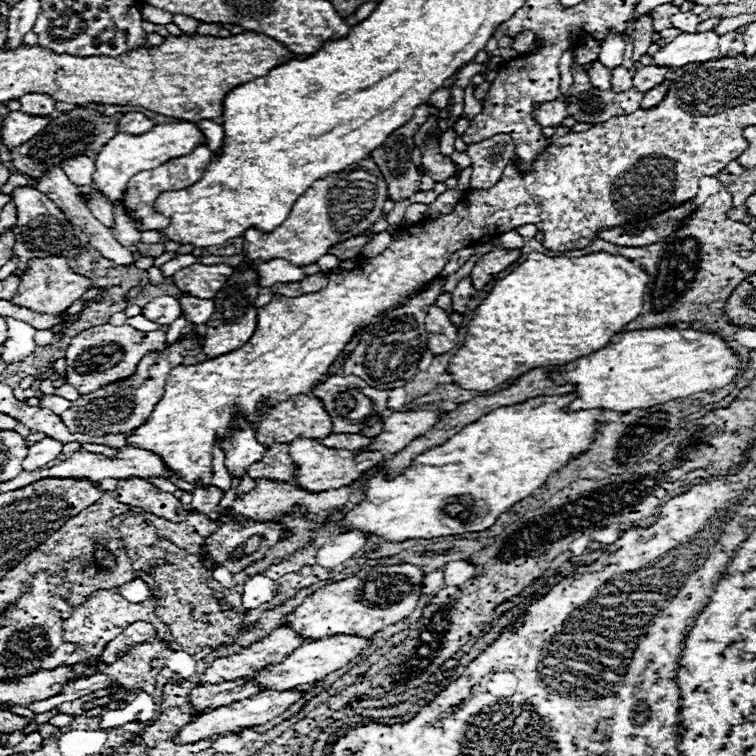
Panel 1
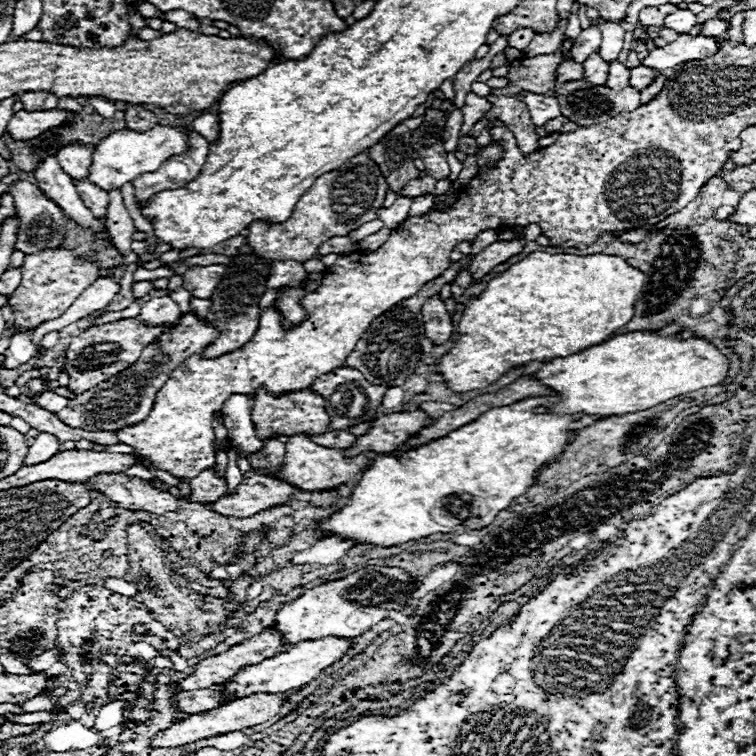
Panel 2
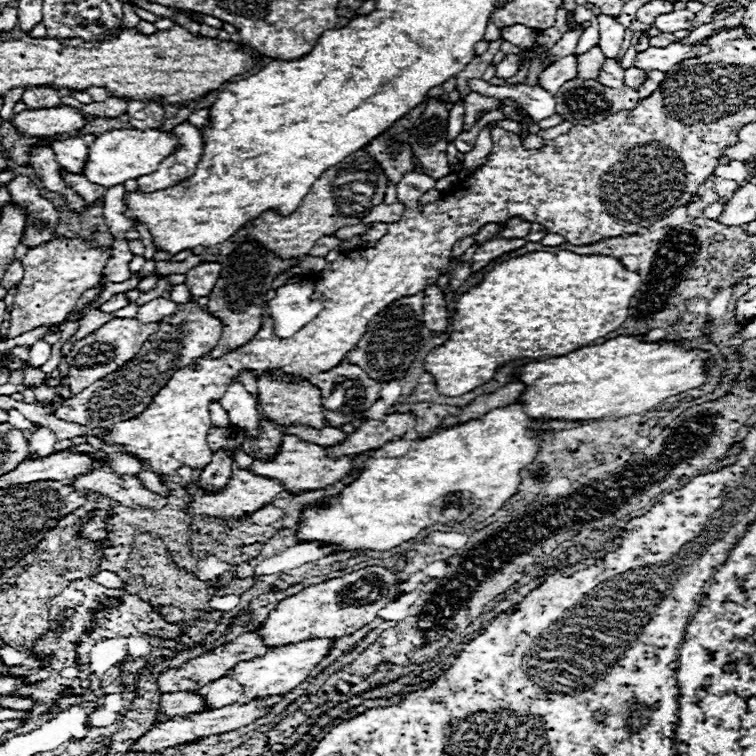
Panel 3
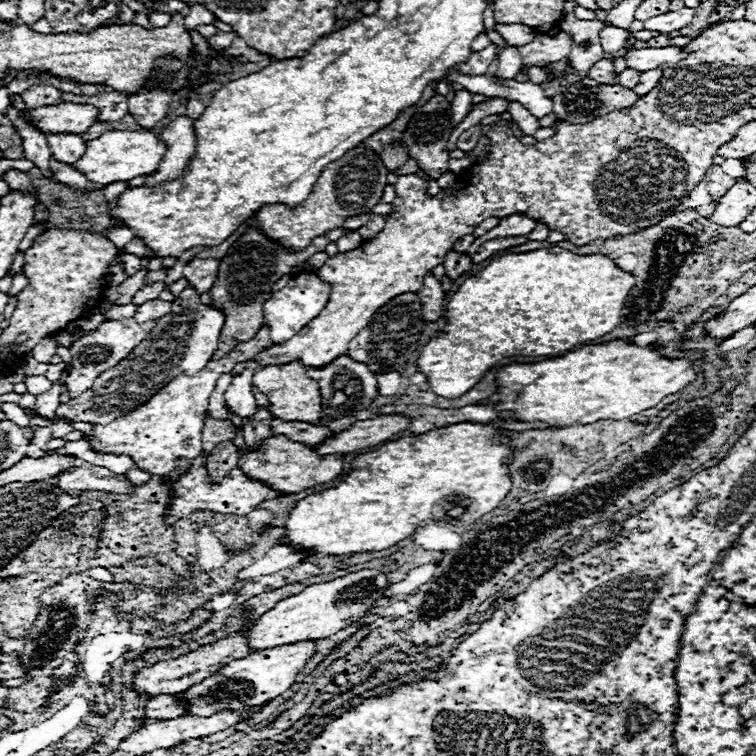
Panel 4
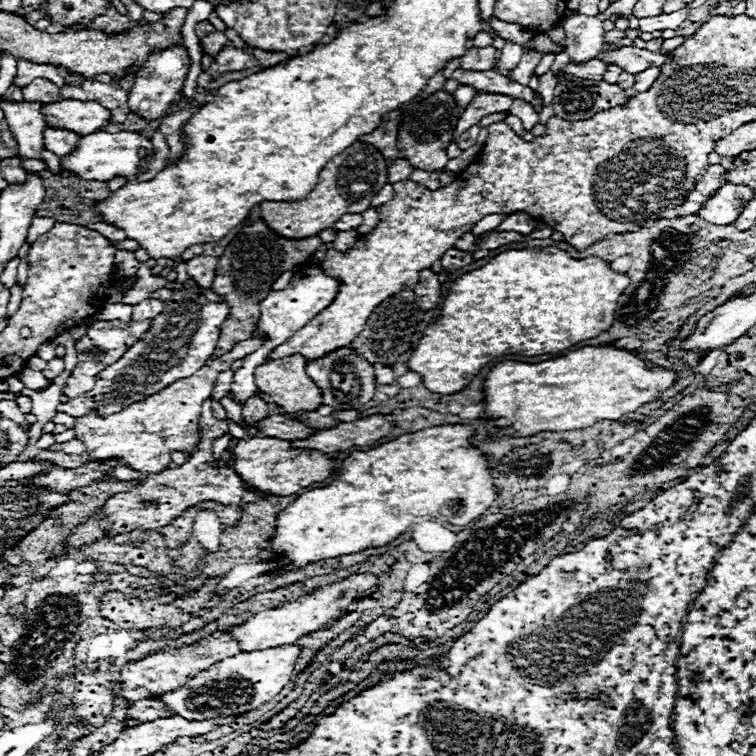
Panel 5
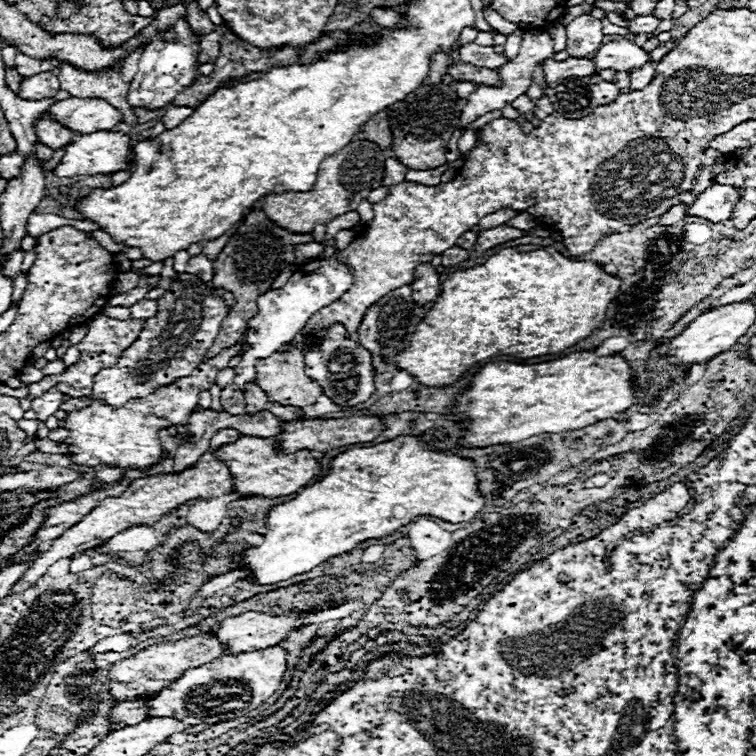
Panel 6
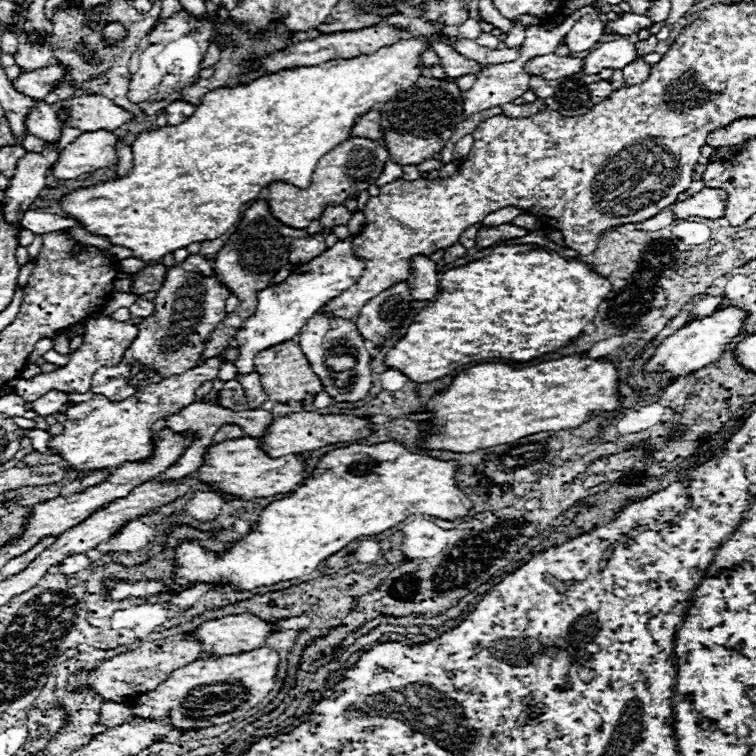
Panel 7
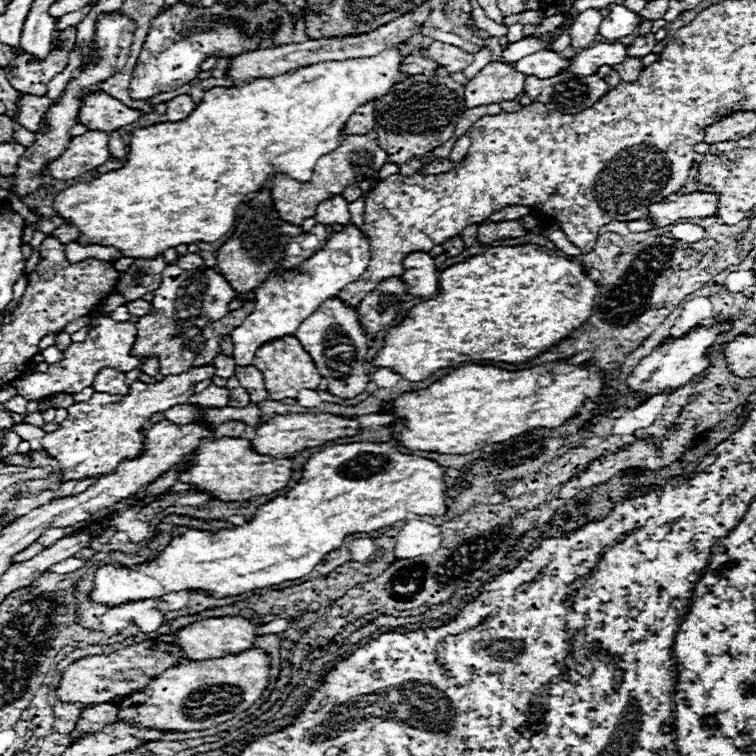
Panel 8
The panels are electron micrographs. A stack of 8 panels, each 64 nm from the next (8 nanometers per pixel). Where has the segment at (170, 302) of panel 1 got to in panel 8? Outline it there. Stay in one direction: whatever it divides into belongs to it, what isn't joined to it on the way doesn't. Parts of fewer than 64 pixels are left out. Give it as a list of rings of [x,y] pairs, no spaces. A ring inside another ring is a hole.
[[[132,300],[132,302],[128,302],[126,304],[128,306],[128,312],[130,312],[130,316],[146,316],[148,312],[150,312],[150,302],[146,302],[146,300]]]

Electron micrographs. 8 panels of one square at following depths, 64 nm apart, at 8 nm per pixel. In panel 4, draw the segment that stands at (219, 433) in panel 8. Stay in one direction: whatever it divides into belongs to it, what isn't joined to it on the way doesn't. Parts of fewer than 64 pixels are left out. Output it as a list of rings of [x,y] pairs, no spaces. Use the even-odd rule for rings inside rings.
[[[224,440],[220,442],[208,456],[208,474],[212,480],[224,478],[230,470],[234,470],[238,464],[238,448],[234,442]]]

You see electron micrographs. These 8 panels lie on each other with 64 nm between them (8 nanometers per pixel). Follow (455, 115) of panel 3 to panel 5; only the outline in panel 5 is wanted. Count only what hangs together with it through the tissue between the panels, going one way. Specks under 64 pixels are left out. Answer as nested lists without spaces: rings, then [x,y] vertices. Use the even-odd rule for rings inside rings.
[[[460,84],[456,90],[454,90],[454,100],[458,102],[460,108],[464,108],[468,104],[468,100],[472,100],[476,96],[476,90],[472,86],[466,86],[466,84]]]

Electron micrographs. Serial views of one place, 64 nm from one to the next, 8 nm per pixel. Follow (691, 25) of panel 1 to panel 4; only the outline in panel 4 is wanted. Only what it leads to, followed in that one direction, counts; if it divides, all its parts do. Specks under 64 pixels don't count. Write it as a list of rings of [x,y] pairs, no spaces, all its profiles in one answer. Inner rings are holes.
[[[692,8],[666,12],[664,16],[654,16],[652,20],[644,20],[644,30],[658,30],[658,32],[666,34],[666,32],[680,30],[682,26],[690,24],[692,18],[694,18],[694,10]]]

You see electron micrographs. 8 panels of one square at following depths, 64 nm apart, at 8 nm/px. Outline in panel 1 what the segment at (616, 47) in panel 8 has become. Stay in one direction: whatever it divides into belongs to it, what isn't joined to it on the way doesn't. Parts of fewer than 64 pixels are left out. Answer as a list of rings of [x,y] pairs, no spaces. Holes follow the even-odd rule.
[[[702,32],[702,34],[680,34],[668,46],[660,48],[652,56],[654,64],[682,66],[690,62],[708,62],[718,56],[718,34]]]

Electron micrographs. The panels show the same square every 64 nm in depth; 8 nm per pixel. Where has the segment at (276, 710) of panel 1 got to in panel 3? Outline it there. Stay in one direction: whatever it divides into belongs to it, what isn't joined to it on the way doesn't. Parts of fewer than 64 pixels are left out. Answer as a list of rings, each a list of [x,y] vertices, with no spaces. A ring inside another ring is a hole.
[[[266,698],[266,700],[254,700],[248,704],[230,704],[224,708],[216,708],[210,712],[198,712],[198,714],[188,714],[182,718],[174,718],[174,720],[160,720],[154,728],[150,728],[142,738],[136,740],[136,744],[132,746],[134,752],[158,752],[164,748],[174,748],[204,736],[214,736],[214,734],[222,734],[222,732],[230,732],[242,726],[252,724],[254,720],[258,720],[260,716],[264,716],[268,712],[268,708],[274,704],[274,698]]]

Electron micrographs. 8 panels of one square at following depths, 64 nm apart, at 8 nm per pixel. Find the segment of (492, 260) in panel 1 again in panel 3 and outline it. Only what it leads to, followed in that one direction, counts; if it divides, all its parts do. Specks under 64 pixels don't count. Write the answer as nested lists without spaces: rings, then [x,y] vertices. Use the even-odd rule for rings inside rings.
[[[494,238],[494,240],[488,240],[484,242],[482,246],[478,246],[470,266],[474,272],[482,270],[484,266],[488,266],[492,260],[496,260],[498,256],[510,252],[510,250],[516,250],[520,246],[524,246],[526,240],[524,238],[512,238],[512,240],[506,240],[506,238]]]

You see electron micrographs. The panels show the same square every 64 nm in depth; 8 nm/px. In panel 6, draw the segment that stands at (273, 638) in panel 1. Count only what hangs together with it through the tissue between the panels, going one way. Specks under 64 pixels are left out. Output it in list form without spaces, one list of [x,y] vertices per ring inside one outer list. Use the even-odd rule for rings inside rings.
[[[192,636],[184,640],[174,640],[174,642],[160,642],[146,646],[138,654],[124,658],[120,662],[114,662],[108,668],[108,680],[106,680],[106,690],[114,700],[136,700],[144,696],[152,696],[172,684],[184,670],[202,666],[218,656],[224,656],[226,652],[220,648],[218,640],[208,638],[208,636]]]

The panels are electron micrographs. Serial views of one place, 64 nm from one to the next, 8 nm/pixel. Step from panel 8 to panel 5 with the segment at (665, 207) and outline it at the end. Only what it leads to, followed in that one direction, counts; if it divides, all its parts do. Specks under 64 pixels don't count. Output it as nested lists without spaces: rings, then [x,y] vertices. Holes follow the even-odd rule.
[[[724,184],[704,202],[696,214],[712,224],[732,224],[752,194],[754,190],[748,186]]]

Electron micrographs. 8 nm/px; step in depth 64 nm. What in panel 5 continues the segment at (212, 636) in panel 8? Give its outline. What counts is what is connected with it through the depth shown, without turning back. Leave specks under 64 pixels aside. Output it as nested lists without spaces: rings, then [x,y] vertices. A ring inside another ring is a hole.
[[[356,574],[356,576],[346,578],[344,582],[336,582],[332,586],[318,588],[310,596],[302,596],[302,598],[298,598],[294,602],[286,602],[284,606],[252,614],[242,624],[232,626],[226,632],[240,644],[242,652],[294,644],[300,636],[316,632],[320,626],[330,626],[334,620],[342,618],[342,614],[340,614],[342,608],[346,608],[348,604],[352,604],[352,602],[356,602],[360,598],[366,598],[370,592],[374,592],[374,588],[376,588],[376,576],[372,576],[372,574]]]

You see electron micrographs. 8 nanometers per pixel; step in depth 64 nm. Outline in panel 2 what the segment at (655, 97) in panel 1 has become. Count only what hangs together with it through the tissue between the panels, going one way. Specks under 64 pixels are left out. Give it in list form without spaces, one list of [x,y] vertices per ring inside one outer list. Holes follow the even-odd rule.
[[[658,74],[658,76],[656,76],[656,80],[654,80],[648,88],[640,90],[640,100],[642,100],[642,104],[646,104],[648,100],[652,100],[652,98],[662,90],[664,82],[666,82],[666,76],[664,76],[664,74]]]

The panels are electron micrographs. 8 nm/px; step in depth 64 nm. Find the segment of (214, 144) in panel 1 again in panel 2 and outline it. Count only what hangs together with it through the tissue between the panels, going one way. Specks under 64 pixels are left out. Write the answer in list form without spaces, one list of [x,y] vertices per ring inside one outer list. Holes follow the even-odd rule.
[[[212,112],[200,114],[198,118],[192,120],[190,126],[192,126],[196,132],[200,132],[208,142],[214,142],[216,136],[218,136],[218,120],[216,120],[216,116],[214,116]]]

